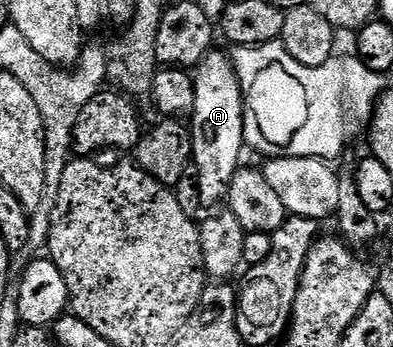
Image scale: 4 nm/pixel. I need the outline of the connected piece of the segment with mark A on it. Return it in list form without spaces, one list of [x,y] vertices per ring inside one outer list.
[[[219,49],[209,51],[206,57],[194,68],[194,109],[190,116],[190,130],[192,132],[192,157],[191,166],[196,171],[196,191],[200,194],[202,202],[208,209],[223,204],[228,198],[230,181],[234,181],[234,173],[240,170],[242,160],[240,154],[246,151],[244,142],[244,92],[242,81],[237,77],[236,70],[232,64],[231,54],[224,55]]]

